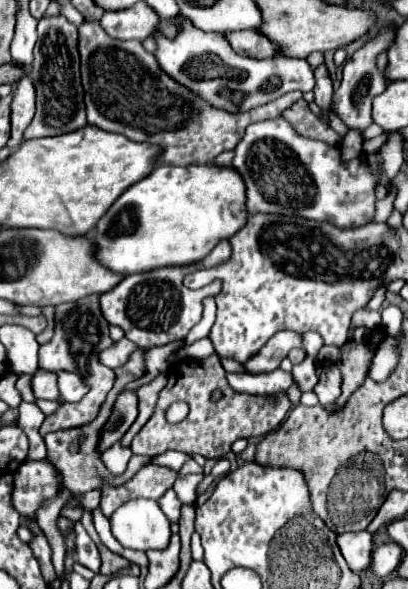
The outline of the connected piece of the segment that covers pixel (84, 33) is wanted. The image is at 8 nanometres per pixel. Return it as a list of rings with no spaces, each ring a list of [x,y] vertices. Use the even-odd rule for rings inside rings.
[[[86,20],[78,28],[78,34],[88,124],[106,132],[120,132],[138,142],[162,146],[164,154],[160,156],[160,162],[166,164],[210,164],[218,154],[238,146],[246,126],[258,120],[276,118],[282,110],[302,98],[302,94],[290,92],[246,114],[226,114],[206,106],[200,98],[194,98],[190,90],[182,90],[182,86],[158,68],[156,58],[146,52],[138,40],[118,42],[110,38],[98,22]]]

